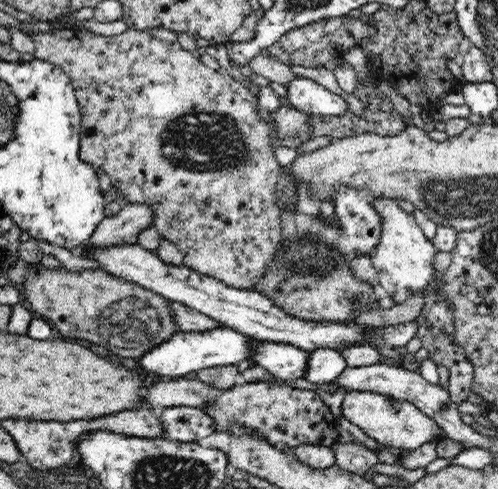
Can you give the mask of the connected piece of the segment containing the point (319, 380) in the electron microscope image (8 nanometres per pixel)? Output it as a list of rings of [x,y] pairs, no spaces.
[[[326,348],[312,350],[309,351],[306,370],[302,378],[316,386],[328,384],[336,380],[346,366],[340,351]]]

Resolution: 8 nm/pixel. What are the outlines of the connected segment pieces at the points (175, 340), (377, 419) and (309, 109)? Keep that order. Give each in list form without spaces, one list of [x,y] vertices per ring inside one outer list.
[[[220,327],[206,332],[178,331],[167,341],[138,357],[138,366],[143,372],[174,378],[189,377],[191,372],[220,365],[236,365],[250,356],[253,338],[230,327]]]
[[[347,392],[341,404],[341,411],[342,417],[361,428],[370,438],[382,442],[386,447],[416,450],[425,442],[436,442],[439,438],[446,438],[444,429],[434,419],[425,416],[414,404],[386,395],[372,392]]]
[[[296,77],[287,84],[288,99],[301,112],[339,117],[348,112],[348,103],[340,95],[306,77]]]

